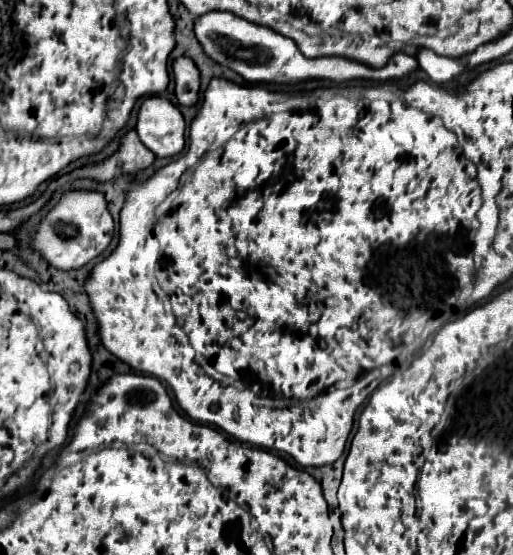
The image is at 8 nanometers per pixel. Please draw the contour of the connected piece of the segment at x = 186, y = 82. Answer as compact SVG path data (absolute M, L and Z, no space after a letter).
M179 56L173 60L173 76L175 76L175 96L181 106L193 106L197 102L199 92L199 70L193 60L187 56Z

